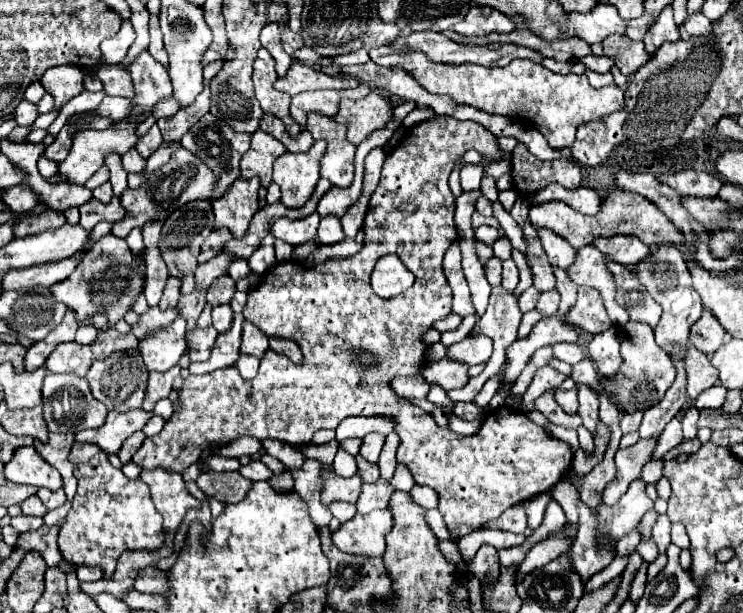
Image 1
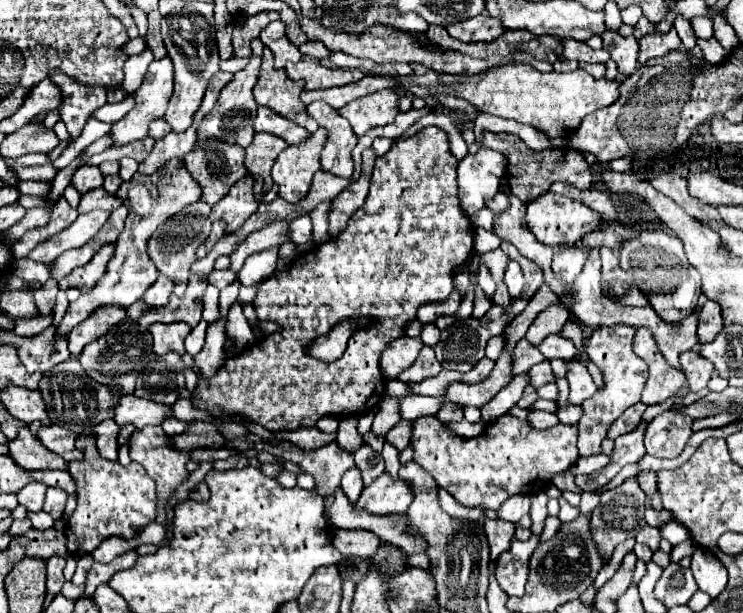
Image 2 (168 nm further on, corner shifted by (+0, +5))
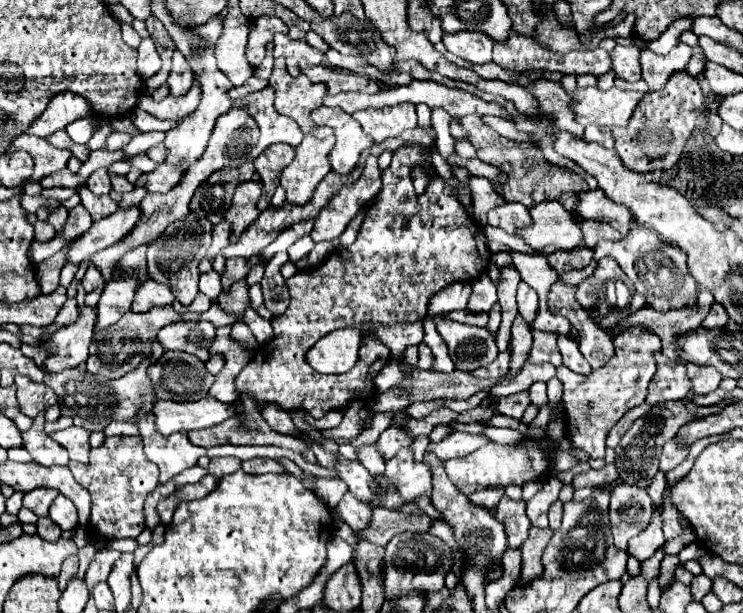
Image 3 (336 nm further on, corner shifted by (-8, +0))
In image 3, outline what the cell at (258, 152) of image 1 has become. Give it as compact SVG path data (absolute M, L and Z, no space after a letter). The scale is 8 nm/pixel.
M277 143L267 147L267 151L263 151L263 155L259 155L255 159L255 171L261 175L261 183L263 183L263 195L259 197L259 209L267 209L271 203L271 197L279 185L279 175L283 171L283 167L287 167L291 163L295 155L295 149L287 143Z

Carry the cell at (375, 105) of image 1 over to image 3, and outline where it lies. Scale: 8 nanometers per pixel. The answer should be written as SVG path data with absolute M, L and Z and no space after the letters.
M403 103L385 109L365 109L353 113L353 119L359 121L363 131L375 139L375 143L383 143L389 137L401 135L405 129L417 127L417 115L413 103Z

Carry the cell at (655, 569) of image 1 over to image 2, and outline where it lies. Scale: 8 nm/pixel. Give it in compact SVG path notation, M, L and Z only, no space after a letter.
M685 540L685 542L677 544L677 546L671 550L669 558L671 558L671 562L679 562L681 558L685 558L685 556L691 556L693 552L695 552L695 544L691 544L691 540Z

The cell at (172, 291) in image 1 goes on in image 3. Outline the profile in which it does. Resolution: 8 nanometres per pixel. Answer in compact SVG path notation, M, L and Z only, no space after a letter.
M151 279L143 281L135 293L135 299L133 299L133 307L131 311L135 313L145 313L153 307L165 307L165 305L171 305L173 303L173 293L167 285L161 285L161 283L155 283Z

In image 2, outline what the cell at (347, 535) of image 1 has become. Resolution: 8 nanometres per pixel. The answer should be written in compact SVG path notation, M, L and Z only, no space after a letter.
M381 474L373 484L363 488L355 508L375 516L397 516L407 512L411 498L411 486L407 486L407 482L395 482L389 474Z

